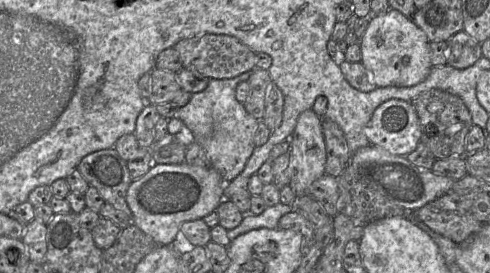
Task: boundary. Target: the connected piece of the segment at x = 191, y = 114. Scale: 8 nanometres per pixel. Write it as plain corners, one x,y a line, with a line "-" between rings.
245,72
233,78
210,79
206,89
193,93
189,102
178,112
178,119
192,132
194,141
204,147
211,167
221,175
224,183
229,183
242,172
256,147
254,136
259,120
246,111
243,103
236,99
235,94
237,85
242,81
248,81
250,75
250,72

